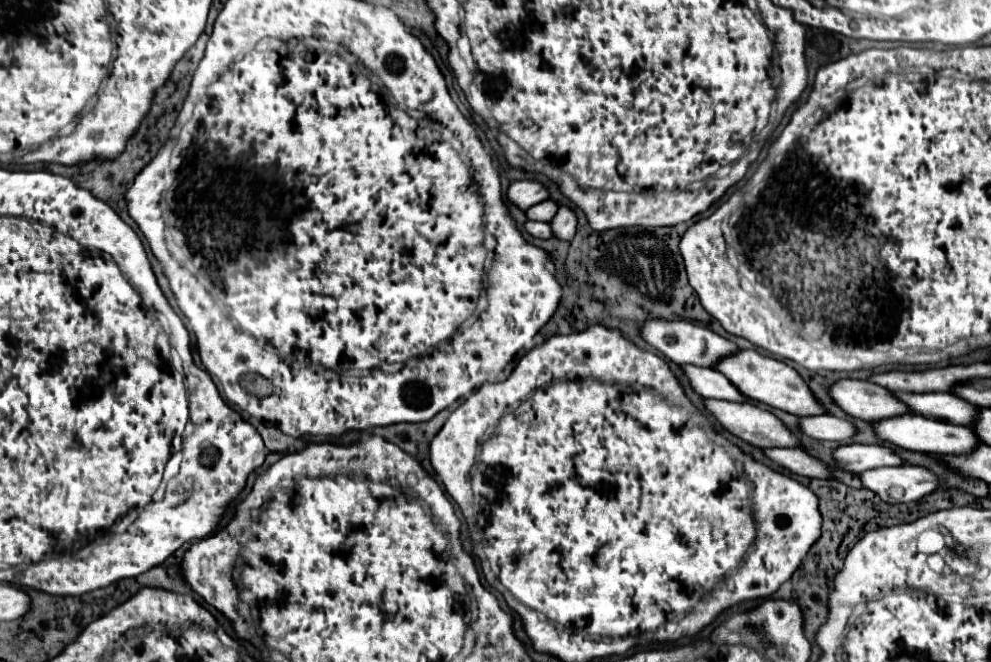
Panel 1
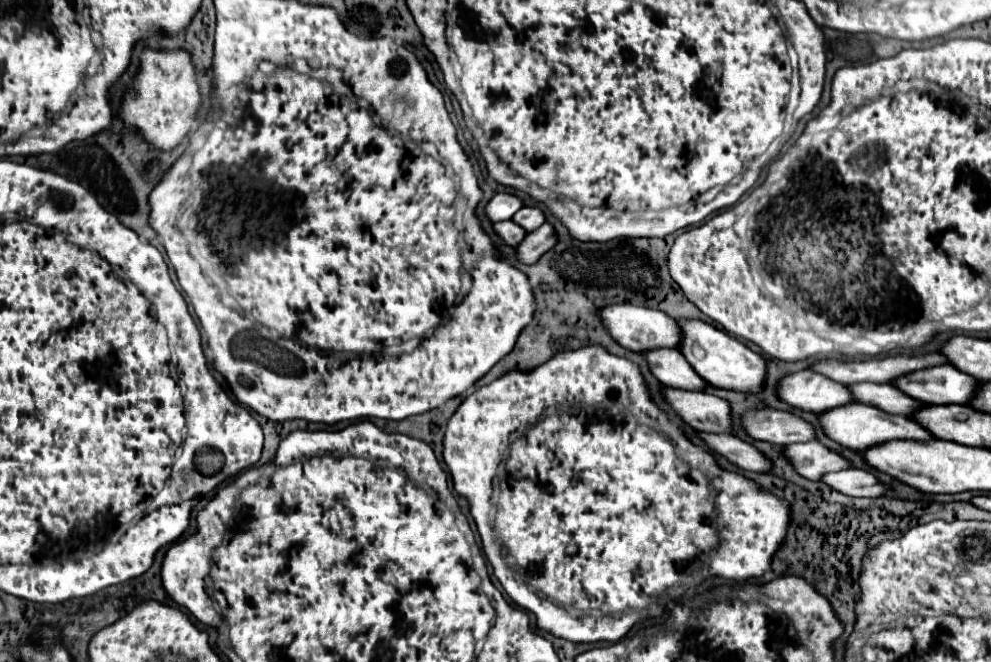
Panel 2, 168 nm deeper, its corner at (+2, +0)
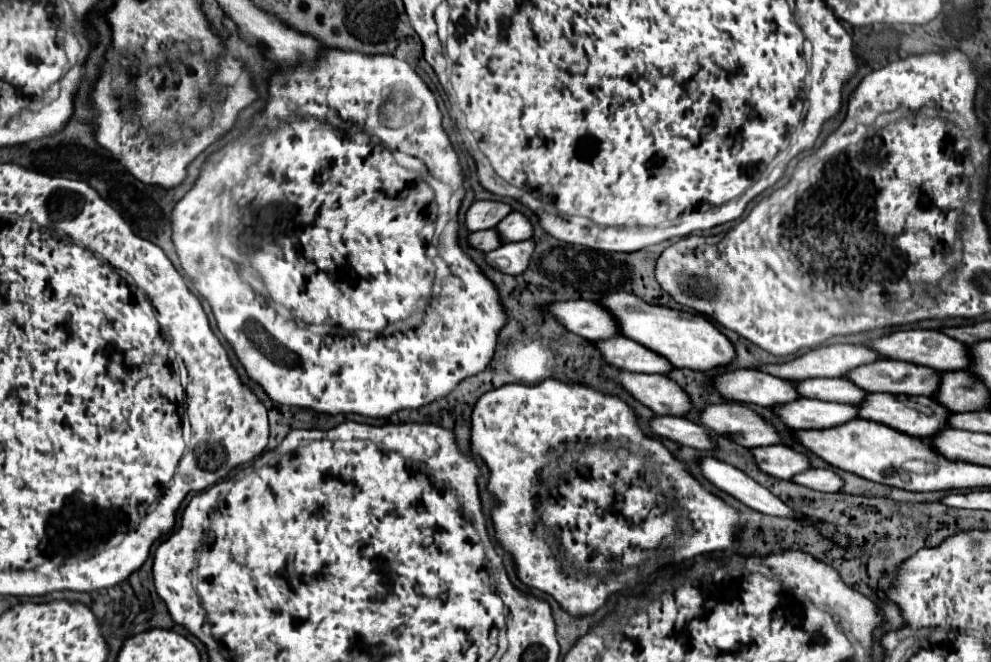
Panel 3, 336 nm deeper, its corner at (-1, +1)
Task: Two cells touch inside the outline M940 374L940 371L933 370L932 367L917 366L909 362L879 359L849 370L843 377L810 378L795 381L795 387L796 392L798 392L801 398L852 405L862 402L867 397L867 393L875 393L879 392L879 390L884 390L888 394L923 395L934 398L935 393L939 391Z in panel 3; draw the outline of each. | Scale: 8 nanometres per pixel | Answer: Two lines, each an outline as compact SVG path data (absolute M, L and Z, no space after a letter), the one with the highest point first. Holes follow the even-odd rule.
M879 359L849 370L843 377L867 393L884 390L888 394L923 395L934 398L935 393L939 391L940 374L940 371L933 370L932 367L917 366L909 362Z
M844 377L837 378L810 378L795 381L796 392L801 398L839 402L843 404L859 404L867 392L861 390Z

